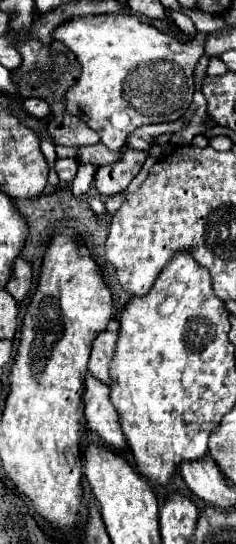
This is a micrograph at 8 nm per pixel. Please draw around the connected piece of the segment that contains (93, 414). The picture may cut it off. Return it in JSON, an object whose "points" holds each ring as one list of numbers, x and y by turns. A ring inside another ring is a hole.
{"points":[[90,372,86,374,84,386,86,386,84,414,86,414,86,420,88,420,88,428,102,442,120,450,126,444,126,440,124,440,122,430,120,430,116,408,110,402,110,388,104,382,96,380]]}

